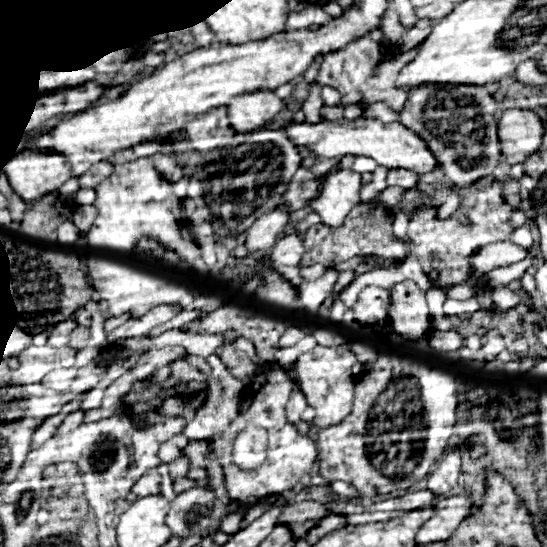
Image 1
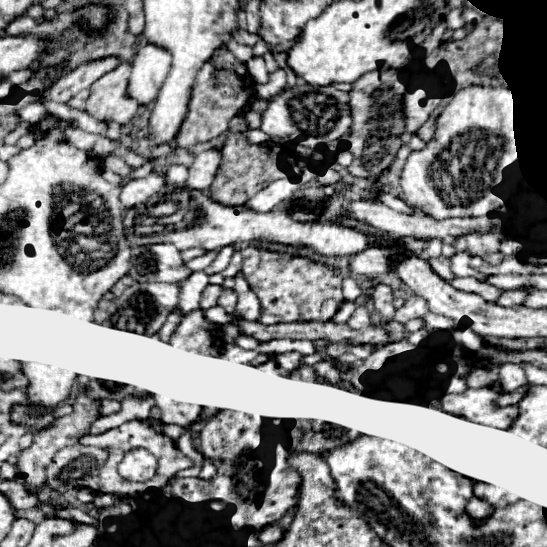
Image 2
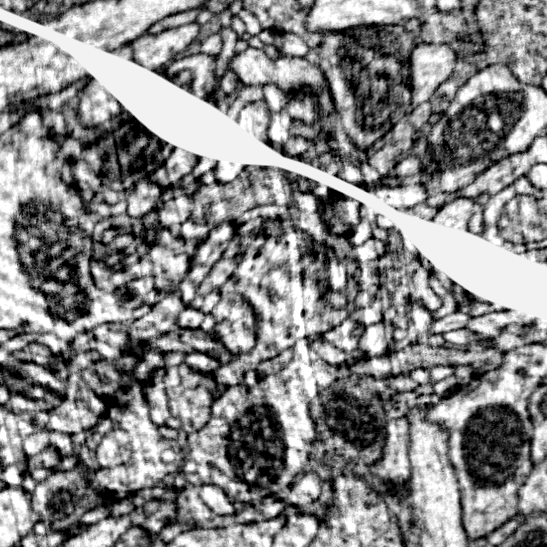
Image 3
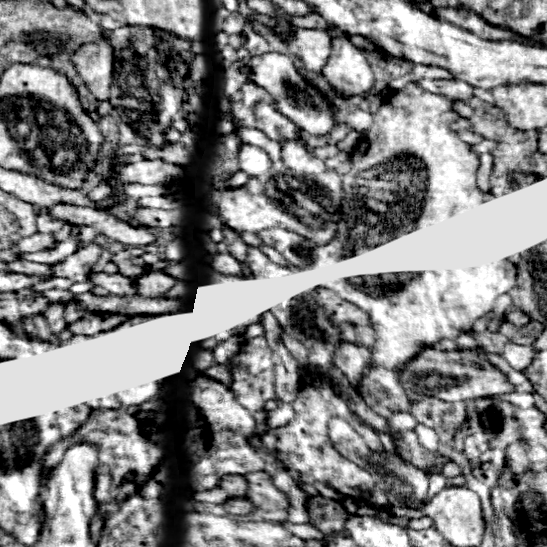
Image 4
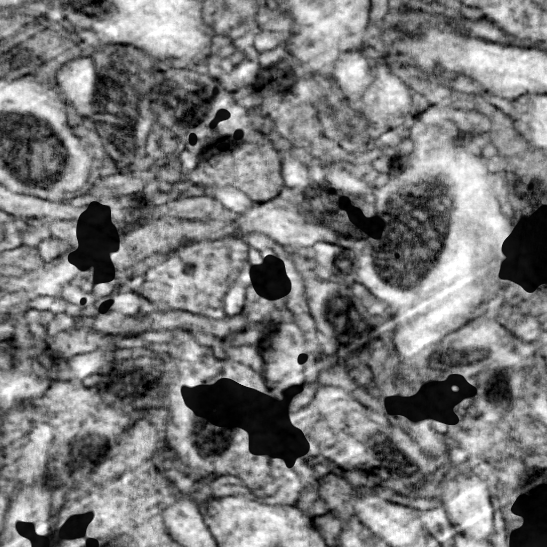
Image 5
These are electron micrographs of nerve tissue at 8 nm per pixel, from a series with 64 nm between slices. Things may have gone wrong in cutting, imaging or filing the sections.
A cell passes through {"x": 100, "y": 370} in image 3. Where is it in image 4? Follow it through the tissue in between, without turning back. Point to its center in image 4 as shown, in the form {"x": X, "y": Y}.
{"x": 351, "y": 359}

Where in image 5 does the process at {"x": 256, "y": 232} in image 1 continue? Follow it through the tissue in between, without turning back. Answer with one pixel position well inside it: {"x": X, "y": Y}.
{"x": 339, "y": 178}

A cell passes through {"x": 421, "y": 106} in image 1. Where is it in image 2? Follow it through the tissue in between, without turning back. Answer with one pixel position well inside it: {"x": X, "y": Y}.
{"x": 375, "y": 97}

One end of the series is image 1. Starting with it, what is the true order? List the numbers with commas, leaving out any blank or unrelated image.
1, 3, 4, 5, 2

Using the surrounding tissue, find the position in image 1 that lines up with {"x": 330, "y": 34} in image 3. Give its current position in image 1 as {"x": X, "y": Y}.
{"x": 416, "y": 97}

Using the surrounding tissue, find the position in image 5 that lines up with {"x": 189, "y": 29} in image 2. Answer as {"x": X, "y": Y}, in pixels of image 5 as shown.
{"x": 322, "y": 43}

